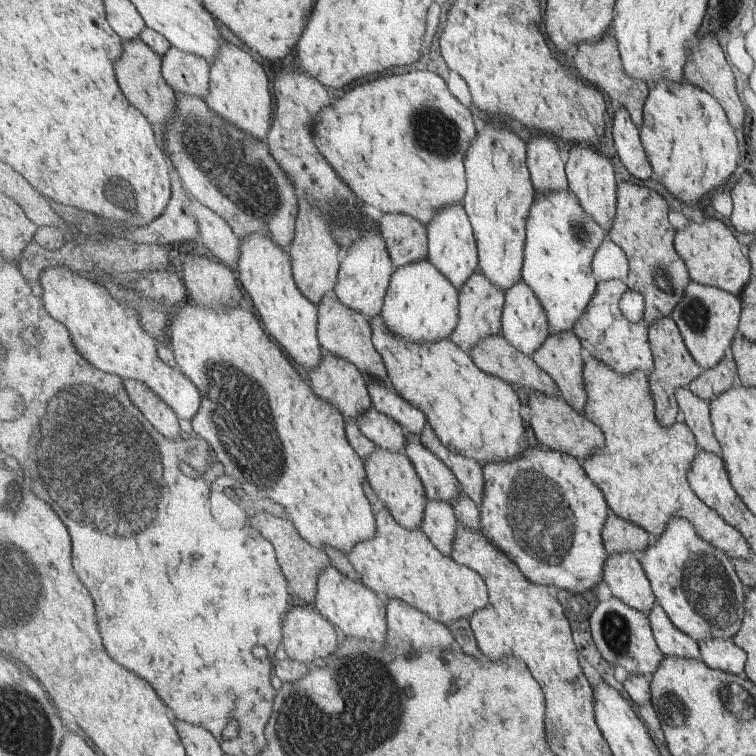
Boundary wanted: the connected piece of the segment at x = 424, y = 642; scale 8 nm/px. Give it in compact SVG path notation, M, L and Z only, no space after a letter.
M399 599L387 600L388 640L399 654L449 648L456 640L450 626Z

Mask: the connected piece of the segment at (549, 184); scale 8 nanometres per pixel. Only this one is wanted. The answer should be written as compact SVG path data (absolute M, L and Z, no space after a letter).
M537 133L528 142L528 164L534 187L539 193L570 188L566 163L561 158L557 140L547 133Z

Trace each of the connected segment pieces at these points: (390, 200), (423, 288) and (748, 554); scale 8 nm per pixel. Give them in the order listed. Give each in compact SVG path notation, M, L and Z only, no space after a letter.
M429 70L381 76L357 85L331 106L322 108L314 118L314 141L338 175L370 209L380 214L408 214L429 226L443 207L463 203L468 189L465 156L478 132L471 110L457 98L447 82Z
M428 258L406 264L394 269L390 290L387 293L381 315L384 316L394 335L415 341L419 346L425 343L437 342L449 336L451 337L454 330L458 327L461 315L460 290Z
M586 355L584 383L588 392L588 399L583 414L603 429L606 443L594 455L582 460L582 465L587 474L602 488L606 501L613 512L617 516L647 529L656 538L663 534L668 520L673 515L679 515L690 520L707 542L723 549L733 560L736 558L754 558L746 536L743 536L743 533L739 532L737 527L729 524L719 512L707 506L705 501L695 494L688 476L699 450L698 440L683 419L677 420L673 426L663 426L656 415L656 402L648 374L645 371L618 373L606 362Z

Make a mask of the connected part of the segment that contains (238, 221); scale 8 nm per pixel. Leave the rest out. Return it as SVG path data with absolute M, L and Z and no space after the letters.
M176 93L176 112L164 132L166 156L173 165L184 187L191 186L189 194L211 210L220 214L243 240L261 232L273 237L280 247L289 249L296 237L296 220L300 213L296 184L270 151L267 140L261 140L215 112L202 96Z

